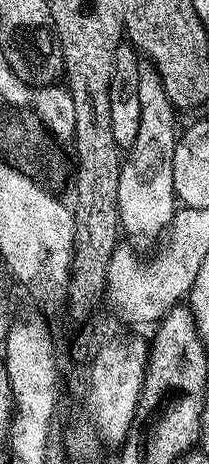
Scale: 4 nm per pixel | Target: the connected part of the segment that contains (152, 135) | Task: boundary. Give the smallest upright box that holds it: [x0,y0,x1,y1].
[118,64,180,238]

